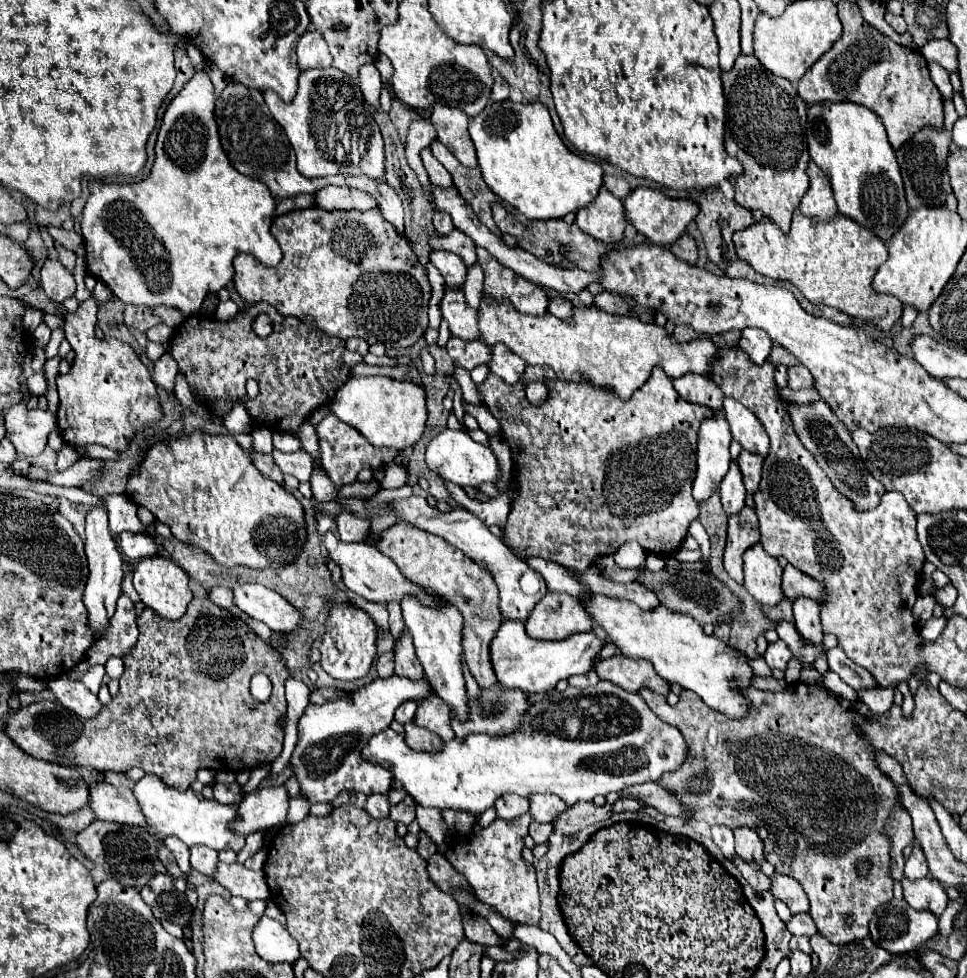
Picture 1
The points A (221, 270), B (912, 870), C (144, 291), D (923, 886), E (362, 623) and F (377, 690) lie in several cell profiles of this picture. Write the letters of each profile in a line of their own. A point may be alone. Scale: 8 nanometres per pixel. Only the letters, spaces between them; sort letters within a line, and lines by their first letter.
A C
B
D
E
F

